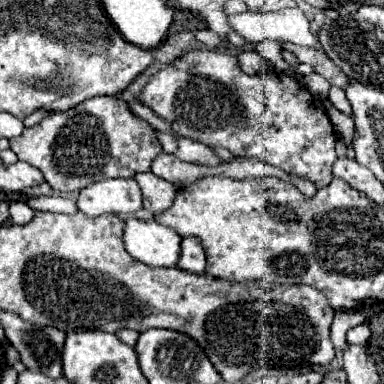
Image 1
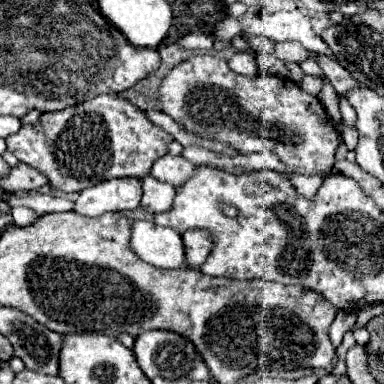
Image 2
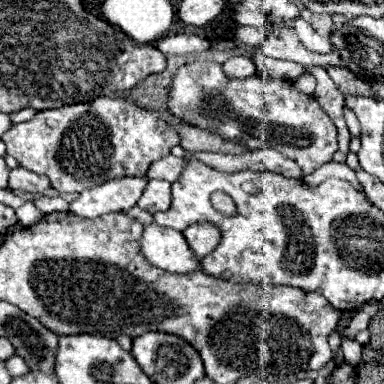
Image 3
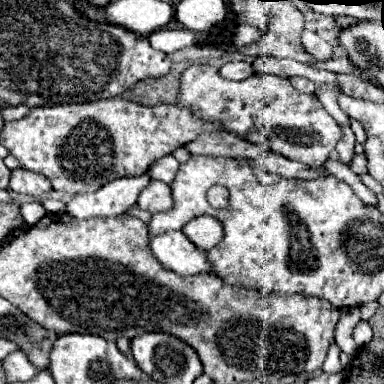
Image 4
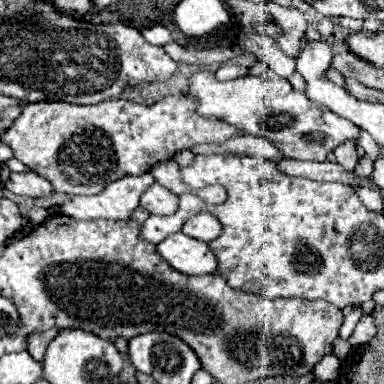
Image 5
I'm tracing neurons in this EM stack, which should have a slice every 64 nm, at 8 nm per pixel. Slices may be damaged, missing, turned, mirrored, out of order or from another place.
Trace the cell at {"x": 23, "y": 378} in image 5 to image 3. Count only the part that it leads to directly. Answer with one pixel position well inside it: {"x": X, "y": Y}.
{"x": 17, "y": 367}

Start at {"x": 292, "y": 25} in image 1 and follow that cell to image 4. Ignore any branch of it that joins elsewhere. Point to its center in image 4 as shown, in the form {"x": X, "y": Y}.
{"x": 319, "y": 50}

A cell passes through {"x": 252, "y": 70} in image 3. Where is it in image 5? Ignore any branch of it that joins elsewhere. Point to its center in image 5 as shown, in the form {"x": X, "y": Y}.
{"x": 228, "y": 72}

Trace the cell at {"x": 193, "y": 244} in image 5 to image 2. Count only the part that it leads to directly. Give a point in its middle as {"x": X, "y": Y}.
{"x": 160, "y": 246}

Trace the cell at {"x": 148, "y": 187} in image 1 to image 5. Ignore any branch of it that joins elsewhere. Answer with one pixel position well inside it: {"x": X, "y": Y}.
{"x": 157, "y": 200}

